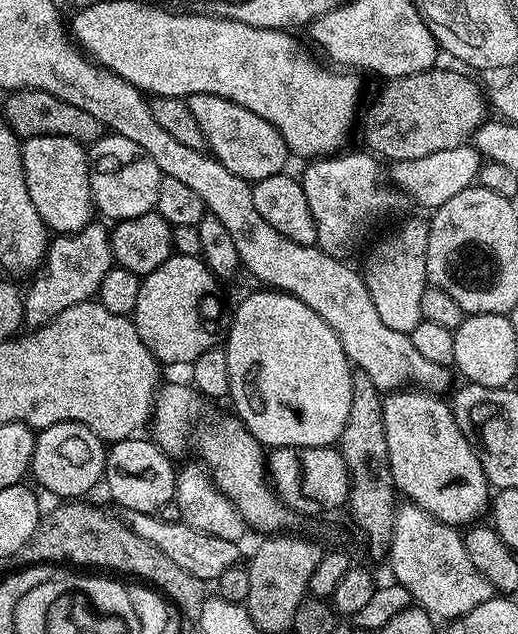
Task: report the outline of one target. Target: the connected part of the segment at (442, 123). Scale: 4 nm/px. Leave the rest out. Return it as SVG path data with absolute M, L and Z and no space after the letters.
M432 68L421 72L420 74L414 74L413 76L405 76L404 78L392 78L382 83L383 87L379 90L379 95L372 100L371 103L366 103L365 109L361 114L361 126L363 122L363 142L368 151L371 154L378 156L380 159L386 160L388 158L391 164L400 162L401 160L419 160L421 156L429 156L432 152L445 152L445 148L457 148L464 145L474 135L475 129L481 125L489 114L489 102L485 97L485 90L478 86L471 78L466 78L463 74L458 74L455 70L439 70L440 68Z

